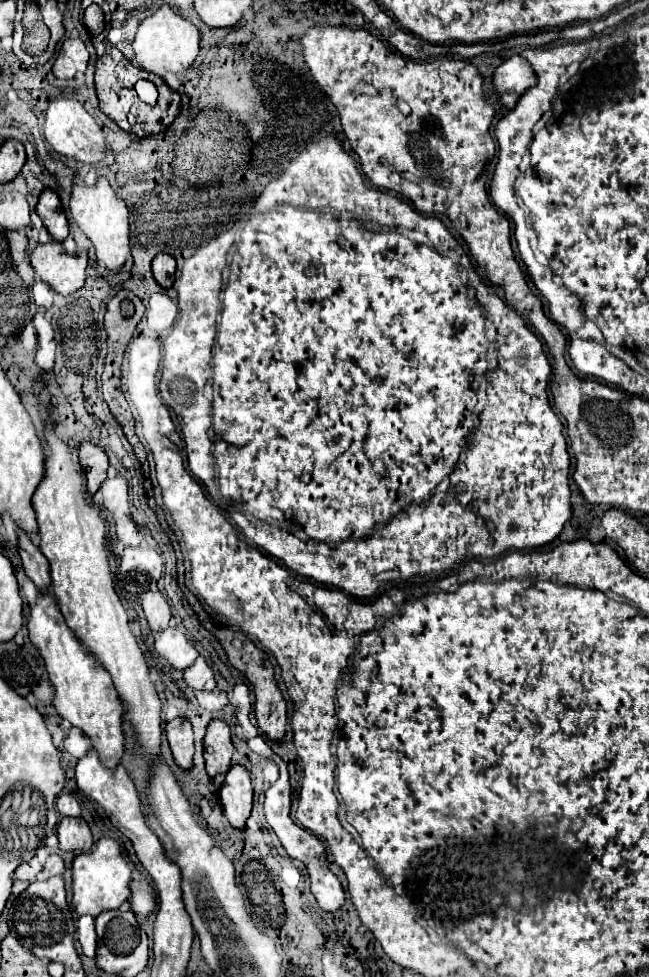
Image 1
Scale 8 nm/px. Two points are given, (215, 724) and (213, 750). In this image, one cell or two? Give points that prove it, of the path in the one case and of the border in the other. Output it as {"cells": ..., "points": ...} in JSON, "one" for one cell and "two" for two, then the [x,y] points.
{"cells":"one","points":[[220,738]]}

